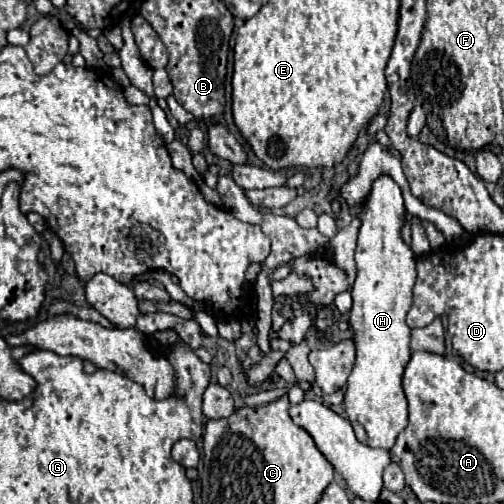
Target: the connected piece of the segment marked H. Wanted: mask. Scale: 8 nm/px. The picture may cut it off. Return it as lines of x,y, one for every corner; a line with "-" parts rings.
386,174
372,182
370,194
362,204
360,230
356,244
356,280
352,284
352,310
350,326
354,330
356,344
356,364
348,378
348,388
344,396
344,408
350,422
360,422
368,434
368,446
390,450
396,436
408,424
408,404
402,390
402,374
410,360
410,328
406,324
406,314
412,306
412,288
416,282
416,254
404,244
400,232
404,226
404,198
400,186

